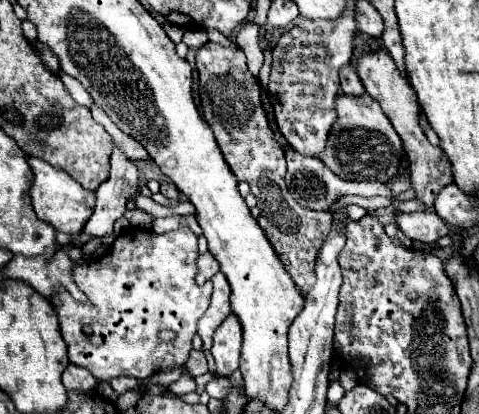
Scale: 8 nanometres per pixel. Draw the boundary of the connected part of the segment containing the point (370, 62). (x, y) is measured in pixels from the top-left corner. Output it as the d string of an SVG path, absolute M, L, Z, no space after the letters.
M380 49L378 53L366 53L358 59L358 75L364 83L366 93L380 103L380 107L384 109L384 115L390 117L396 133L400 135L404 149L406 149L406 157L408 157L408 169L410 169L410 183L412 189L416 193L416 199L426 207L432 209L434 199L438 195L438 191L452 183L452 165L448 161L448 157L444 155L444 151L440 147L434 147L424 131L420 129L420 105L416 99L414 89L410 87L408 79L398 71L396 63L392 61L392 57Z

